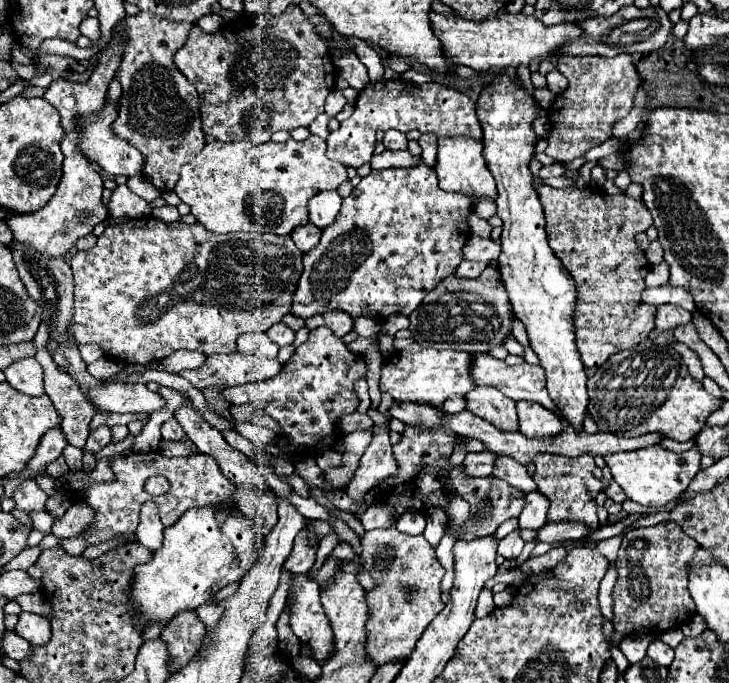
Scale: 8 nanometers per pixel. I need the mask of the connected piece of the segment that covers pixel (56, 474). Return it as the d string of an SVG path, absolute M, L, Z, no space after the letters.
M59 456L55 462L51 462L51 466L47 466L47 474L53 476L53 478L61 478L67 472L69 472L69 468L67 468L63 456Z

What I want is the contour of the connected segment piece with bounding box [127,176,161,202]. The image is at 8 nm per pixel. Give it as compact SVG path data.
M143 176L129 178L127 186L129 186L137 196L141 196L141 198L143 198L143 200L147 200L147 202L153 202L153 200L157 198L157 194L161 194L161 192L159 192L155 186L151 186Z

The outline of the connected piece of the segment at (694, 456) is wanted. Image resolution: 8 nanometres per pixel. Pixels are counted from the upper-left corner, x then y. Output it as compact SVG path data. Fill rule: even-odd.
M651 446L651 448L633 450L633 452L607 454L603 460L605 460L607 468L611 470L613 480L623 488L627 498L637 504L643 504L643 506L665 506L675 496L679 496L683 490L687 490L689 482L701 470L701 466L699 466L701 452L697 446L693 446L691 450L681 452L681 454L665 450L661 446Z

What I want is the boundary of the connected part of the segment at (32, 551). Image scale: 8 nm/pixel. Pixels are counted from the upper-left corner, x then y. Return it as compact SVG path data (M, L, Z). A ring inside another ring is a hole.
M39 546L25 548L25 550L23 550L21 554L17 554L9 564L3 566L3 572L5 572L5 570L15 570L15 568L19 568L19 570L29 570L29 568L37 562L39 554L41 554L41 548L39 548Z

